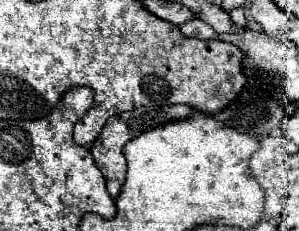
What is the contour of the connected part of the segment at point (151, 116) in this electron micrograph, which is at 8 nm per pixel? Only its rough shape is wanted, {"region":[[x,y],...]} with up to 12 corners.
{"region":[[186,105],[134,109],[110,117],[90,153],[116,199],[126,179],[124,145]]}

